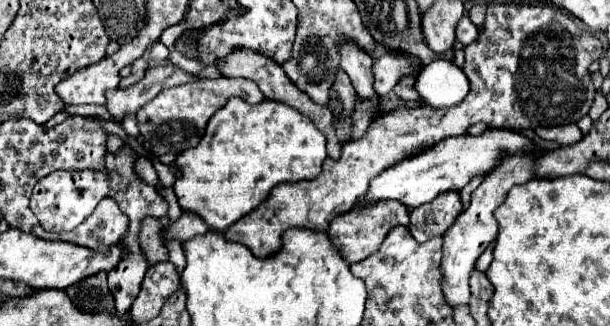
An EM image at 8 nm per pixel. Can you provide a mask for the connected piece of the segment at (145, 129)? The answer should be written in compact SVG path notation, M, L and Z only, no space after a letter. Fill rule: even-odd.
M219 77L219 79L199 79L185 85L177 85L171 89L159 91L159 95L141 107L137 111L137 123L143 141L151 143L151 155L179 155L185 149L195 147L207 127L207 121L227 103L229 97L241 97L249 103L259 103L263 97L261 89L249 81L249 79L231 79L231 77Z

